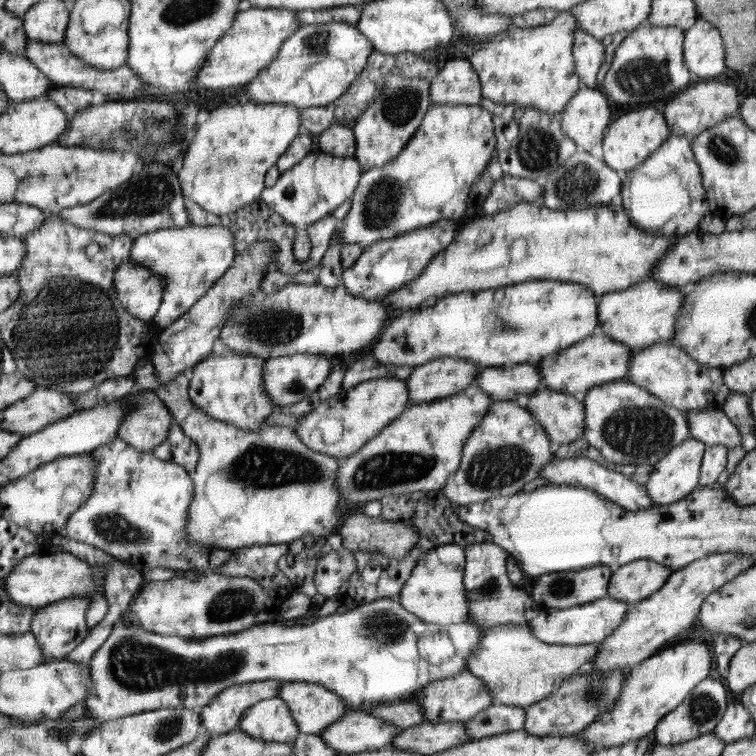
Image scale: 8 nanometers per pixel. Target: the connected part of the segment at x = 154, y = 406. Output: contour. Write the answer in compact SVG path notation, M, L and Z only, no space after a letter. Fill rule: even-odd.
M134 390L118 401L126 401L131 404L131 412L125 416L117 434L120 439L138 451L152 452L152 448L160 445L161 441L167 438L169 428L172 425L172 414L167 405L158 398L158 395L152 391Z

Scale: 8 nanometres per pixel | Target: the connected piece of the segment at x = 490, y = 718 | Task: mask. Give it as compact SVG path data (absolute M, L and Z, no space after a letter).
M492 704L464 723L464 732L470 740L524 729L526 708Z

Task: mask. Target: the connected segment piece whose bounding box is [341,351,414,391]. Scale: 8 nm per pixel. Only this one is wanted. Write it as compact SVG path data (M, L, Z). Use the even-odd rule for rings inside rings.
M368 351L359 361L348 363L341 390L346 391L357 384L378 378L407 380L413 369L412 367L396 368L380 364Z

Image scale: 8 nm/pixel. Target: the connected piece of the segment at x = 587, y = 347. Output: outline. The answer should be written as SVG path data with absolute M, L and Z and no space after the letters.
M597 329L593 336L577 342L571 348L561 350L541 358L536 364L541 370L544 387L575 396L582 400L586 393L595 386L604 385L619 379L626 380L629 374L629 364L633 358L633 348L615 341L611 336Z

